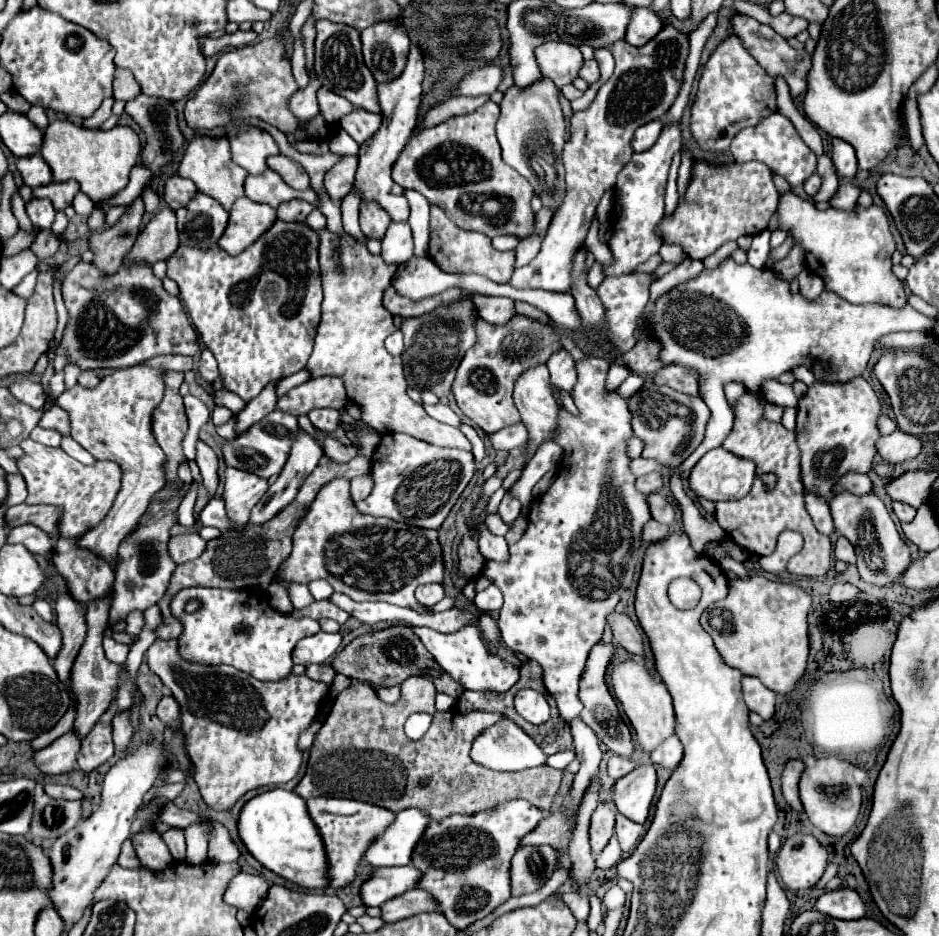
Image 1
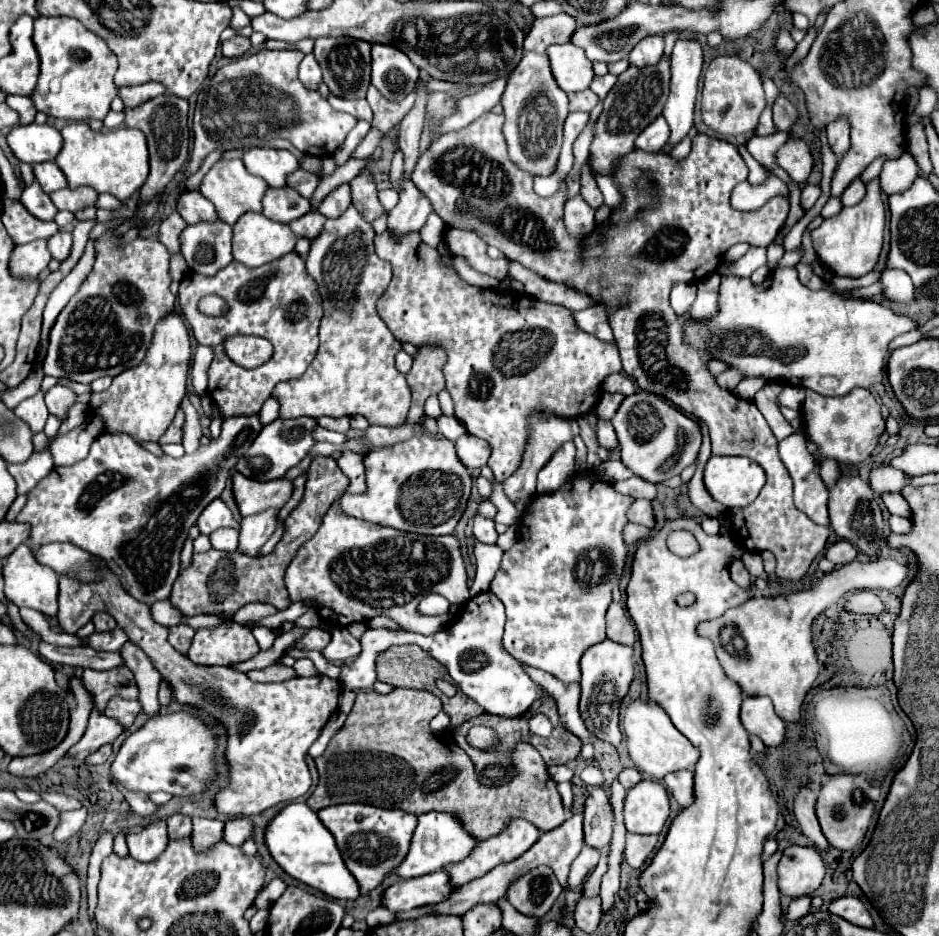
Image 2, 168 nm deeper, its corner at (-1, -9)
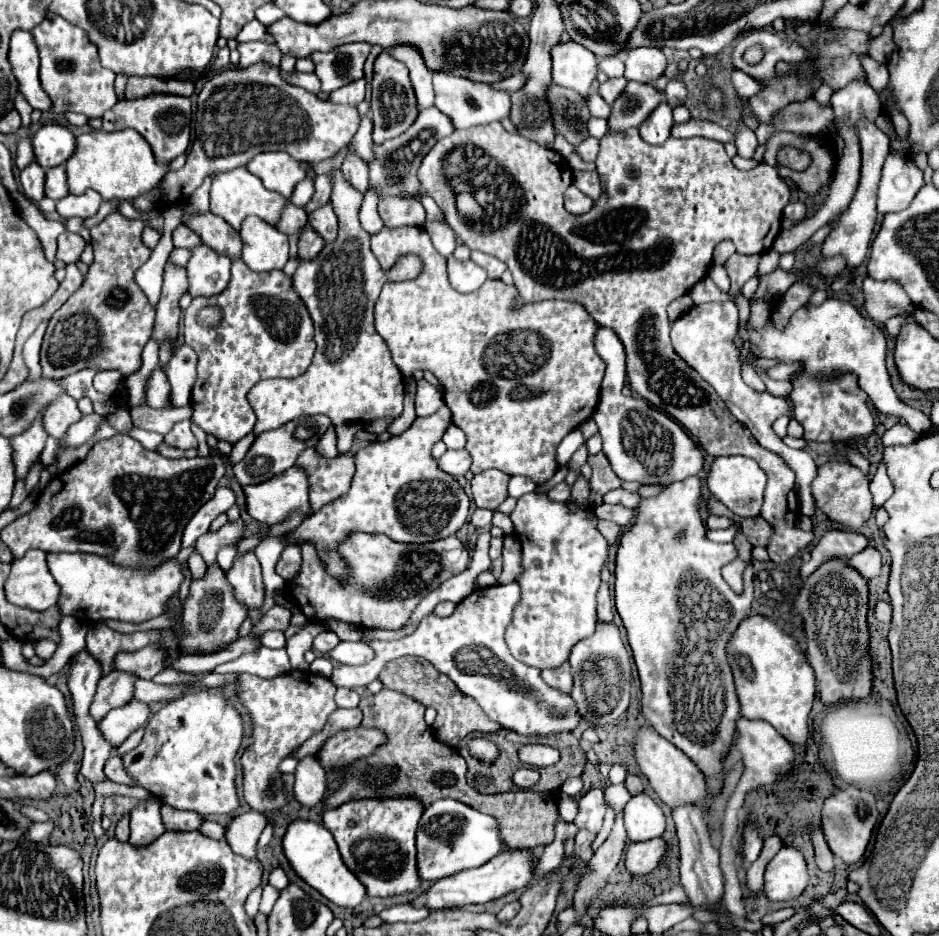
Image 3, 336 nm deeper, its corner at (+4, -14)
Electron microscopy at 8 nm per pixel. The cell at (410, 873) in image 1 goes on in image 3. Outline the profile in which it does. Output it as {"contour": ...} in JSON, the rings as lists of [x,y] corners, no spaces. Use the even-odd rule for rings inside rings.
{"contour":[[[504,850],[480,868],[464,870],[460,874],[434,882],[432,888],[426,894],[422,894],[418,900],[414,900],[412,904],[428,906],[430,910],[454,908],[454,906],[460,908],[460,906],[468,906],[468,904],[486,904],[486,902],[502,898],[510,892],[524,890],[530,884],[530,880],[534,878],[536,862],[538,862],[538,858],[536,858],[534,850]]]}

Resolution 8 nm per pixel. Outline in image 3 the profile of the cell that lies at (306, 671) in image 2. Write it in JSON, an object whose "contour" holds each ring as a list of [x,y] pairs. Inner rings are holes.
{"contour":[[[314,622],[312,626],[306,626],[304,630],[300,630],[298,634],[294,634],[288,644],[286,644],[286,650],[288,650],[288,656],[290,656],[290,664],[294,670],[308,670],[308,662],[304,660],[304,654],[308,650],[312,650],[312,640],[318,632],[324,632],[326,626],[322,622]]]}

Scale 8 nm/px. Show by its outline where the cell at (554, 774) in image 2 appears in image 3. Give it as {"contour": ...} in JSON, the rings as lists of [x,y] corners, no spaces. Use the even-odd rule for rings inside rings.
{"contour":[[[568,778],[564,784],[562,784],[562,792],[568,794],[568,796],[578,796],[582,792],[582,778]]]}

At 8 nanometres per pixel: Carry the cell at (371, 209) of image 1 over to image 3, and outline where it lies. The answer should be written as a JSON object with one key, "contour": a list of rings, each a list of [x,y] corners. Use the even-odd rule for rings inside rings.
{"contour":[[[352,150],[346,152],[346,158],[342,162],[342,172],[354,188],[358,188],[360,192],[368,190],[368,166],[356,152]]]}

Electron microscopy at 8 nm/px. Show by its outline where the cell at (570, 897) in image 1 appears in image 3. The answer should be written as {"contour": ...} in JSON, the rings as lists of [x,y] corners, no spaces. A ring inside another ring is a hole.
{"contour":[[[624,782],[616,786],[608,786],[604,792],[606,792],[606,802],[614,808],[614,812],[620,812],[624,804],[630,800],[630,792],[626,790]]]}

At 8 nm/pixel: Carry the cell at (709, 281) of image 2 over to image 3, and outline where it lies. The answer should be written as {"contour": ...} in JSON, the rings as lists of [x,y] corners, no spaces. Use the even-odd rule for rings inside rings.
{"contour":[[[712,302],[712,304],[698,304],[692,306],[684,316],[674,320],[672,324],[672,348],[680,358],[692,366],[714,390],[718,396],[726,402],[728,410],[754,434],[754,438],[768,450],[776,452],[786,460],[786,464],[796,472],[796,494],[798,494],[798,504],[800,504],[800,514],[812,516],[814,512],[814,498],[810,494],[810,482],[816,476],[816,462],[808,452],[788,448],[774,432],[772,432],[772,422],[778,416],[789,415],[790,407],[788,402],[780,396],[772,396],[768,392],[756,392],[750,386],[746,386],[740,378],[740,368],[742,368],[742,352],[736,346],[736,336],[738,336],[738,308],[732,302]]]}

